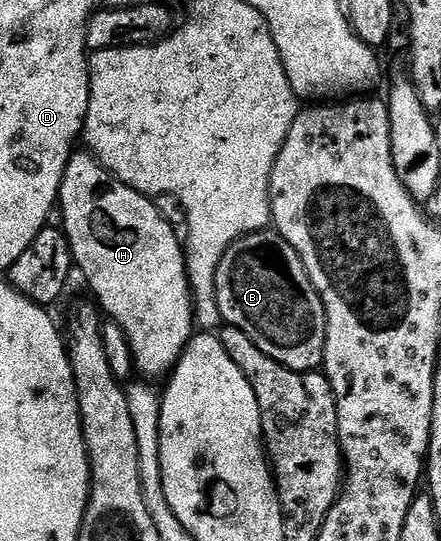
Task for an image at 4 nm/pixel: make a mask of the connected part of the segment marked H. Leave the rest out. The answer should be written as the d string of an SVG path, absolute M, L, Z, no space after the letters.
M73 154L60 186L58 207L61 212L64 210L62 230L70 241L79 274L81 271L88 278L96 294L99 310L126 333L135 370L156 381L159 375L167 376L180 362L194 334L193 285L189 282L186 247L149 196L117 181L95 155L83 154Z

